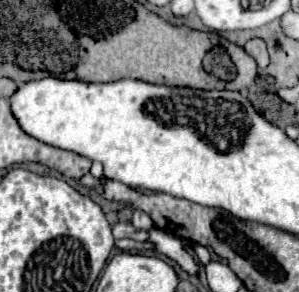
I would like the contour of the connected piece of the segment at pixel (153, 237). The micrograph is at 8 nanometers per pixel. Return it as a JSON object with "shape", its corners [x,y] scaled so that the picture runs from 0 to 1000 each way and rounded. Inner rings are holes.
{"shape":[[[515,781],[515,788],[495,795],[495,829],[515,842],[515,863],[535,863],[535,870],[575,884],[575,890],[595,897],[629,938],[656,945],[662,904],[656,904],[649,884],[615,856],[609,829],[602,829],[589,808],[569,808],[569,801],[555,801],[555,795]]]}

